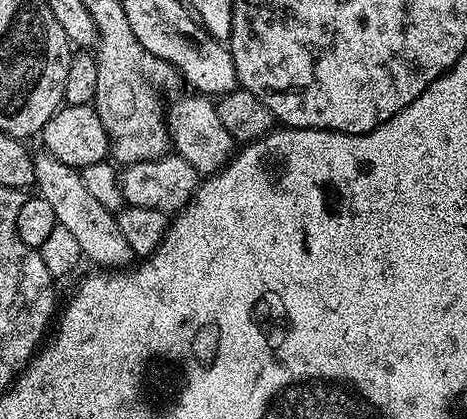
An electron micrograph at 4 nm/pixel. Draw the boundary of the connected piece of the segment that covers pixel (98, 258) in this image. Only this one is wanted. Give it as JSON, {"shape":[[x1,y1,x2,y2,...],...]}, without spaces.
{"shape":[[46,153,36,154,35,182,39,187,38,194,57,213,57,224,69,229,76,238,82,254,93,262,100,263,103,269,123,269,136,258,133,249,129,249,129,241,125,241,125,233,121,233,116,212,110,211,93,197,82,181,80,172,74,167,57,161,57,157]]}

